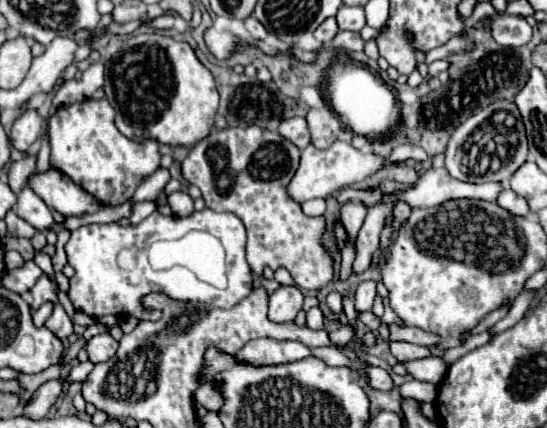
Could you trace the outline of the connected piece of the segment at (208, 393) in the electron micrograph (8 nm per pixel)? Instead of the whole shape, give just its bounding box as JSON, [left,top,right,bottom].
[195,380,225,412]

